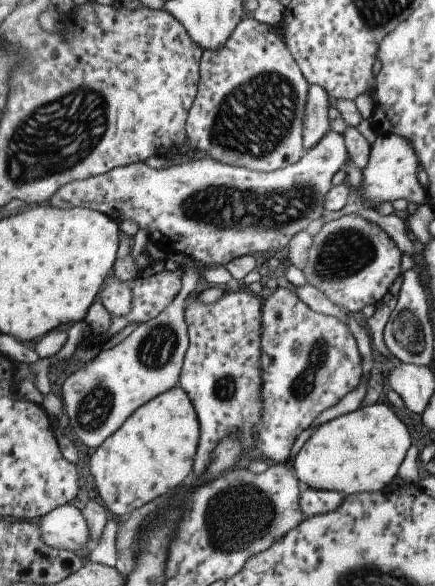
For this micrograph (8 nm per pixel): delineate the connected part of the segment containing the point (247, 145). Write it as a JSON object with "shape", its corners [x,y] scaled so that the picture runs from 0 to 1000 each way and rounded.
{"shape":[[[566,27],[543,41],[531,61],[499,85],[464,92],[457,154],[432,198],[432,246],[515,282],[579,292],[623,294],[662,285],[687,273],[703,256],[694,247],[694,201],[713,145],[692,126],[651,67],[609,39]]]}

